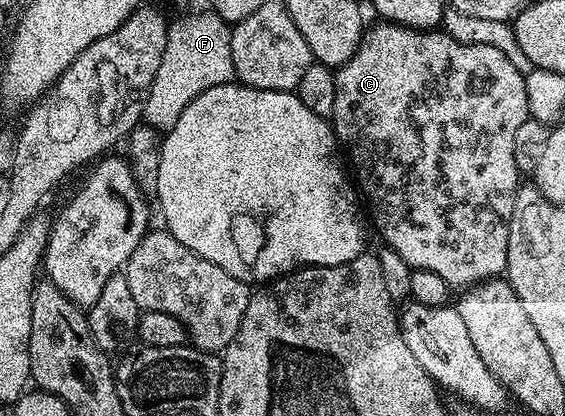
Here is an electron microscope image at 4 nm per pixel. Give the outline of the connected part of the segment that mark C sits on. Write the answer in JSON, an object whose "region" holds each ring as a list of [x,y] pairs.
{"region":[[[375,21],[372,27],[370,24],[364,30],[363,39],[350,61],[335,71],[335,84],[337,97],[333,101],[330,122],[335,128],[336,140],[345,148],[346,154],[347,151],[351,154],[358,190],[365,203],[367,198],[371,206],[371,219],[383,238],[382,242],[401,253],[401,257],[413,269],[429,269],[429,273],[445,277],[452,289],[470,289],[476,283],[502,276],[507,270],[509,224],[513,217],[515,195],[521,186],[519,167],[515,164],[515,138],[531,115],[529,97],[525,93],[525,77],[514,67],[513,61],[509,61],[501,49],[493,49],[493,45],[462,43],[442,29],[418,31],[412,27],[402,27],[400,23]]]}

